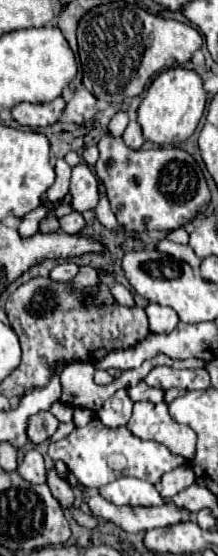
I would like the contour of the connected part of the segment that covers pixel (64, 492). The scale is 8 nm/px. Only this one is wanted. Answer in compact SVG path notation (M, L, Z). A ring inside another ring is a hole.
M54 467L48 471L46 477L48 477L48 487L50 487L52 495L58 499L58 503L62 505L62 509L70 509L72 503L74 503L74 491L72 491L72 487L62 477L58 477L58 473L56 473Z

